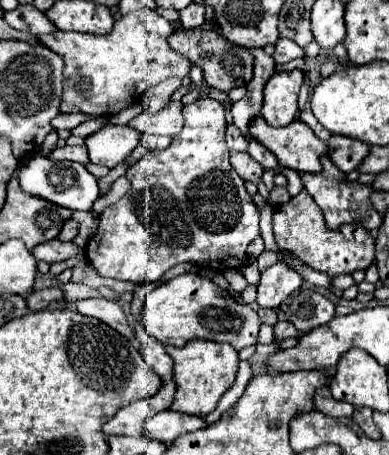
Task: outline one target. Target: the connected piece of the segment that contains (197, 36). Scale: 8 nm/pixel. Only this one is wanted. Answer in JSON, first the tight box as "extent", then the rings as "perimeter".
{"extent":[168,27,254,93],"perimeter":[[[202,27],[196,29],[182,29],[182,31],[174,31],[168,37],[168,45],[178,51],[180,55],[184,55],[186,59],[190,59],[192,63],[196,63],[202,71],[204,71],[204,79],[208,85],[228,93],[234,87],[244,87],[250,83],[252,75],[254,75],[254,63],[252,63],[252,53],[240,45],[232,45],[228,39],[224,39],[222,35],[218,35],[216,31],[206,31]]]}

